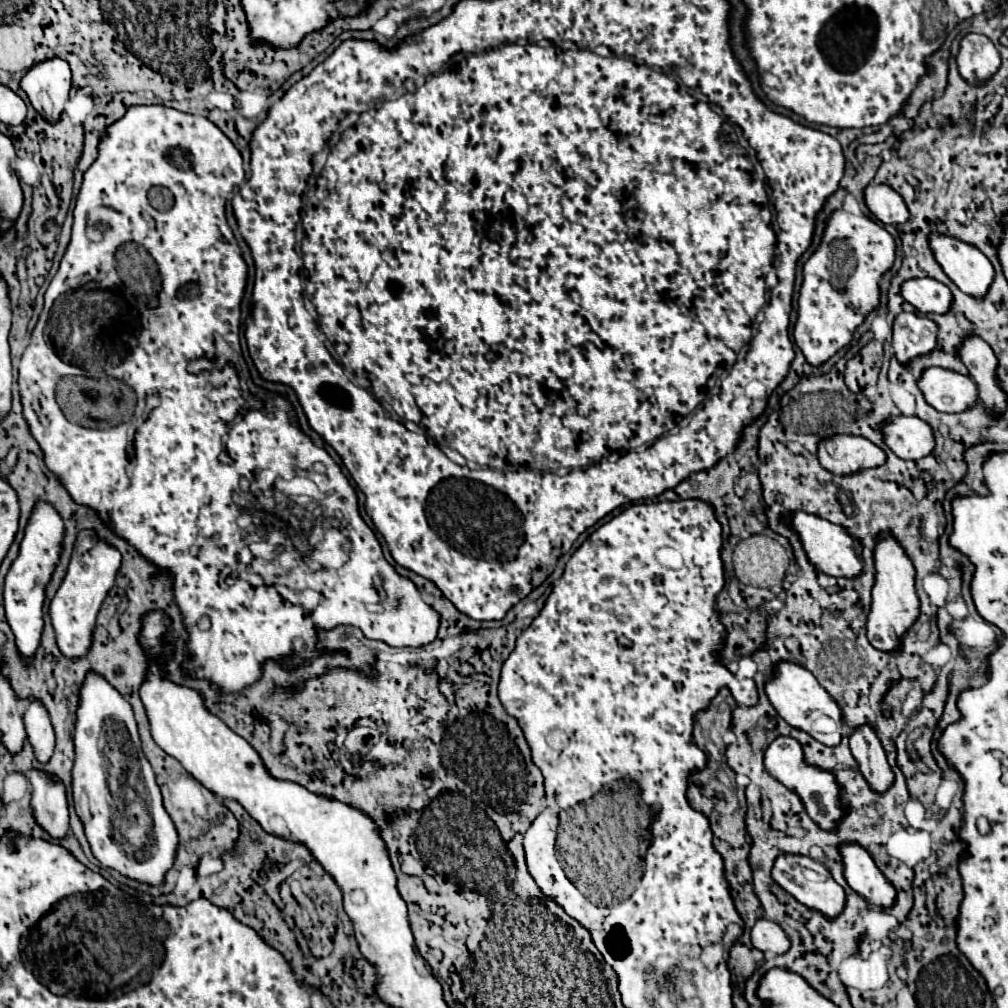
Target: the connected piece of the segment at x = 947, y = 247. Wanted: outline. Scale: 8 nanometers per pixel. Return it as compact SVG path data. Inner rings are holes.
M930 234L930 246L942 270L964 294L978 300L986 296L994 280L994 268L978 248L944 234Z

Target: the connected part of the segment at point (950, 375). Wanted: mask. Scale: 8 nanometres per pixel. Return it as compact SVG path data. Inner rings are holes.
M928 368L918 386L922 388L926 402L938 412L964 412L978 402L976 382L970 376L952 370Z

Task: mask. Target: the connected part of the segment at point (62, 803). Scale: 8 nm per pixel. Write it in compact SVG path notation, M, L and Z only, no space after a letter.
M32 770L28 780L32 784L30 806L36 824L44 828L52 838L62 840L70 830L64 784L38 770Z

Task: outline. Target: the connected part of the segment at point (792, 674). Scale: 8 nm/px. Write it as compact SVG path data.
M780 662L774 672L774 680L766 684L766 694L772 702L772 706L778 710L778 714L792 726L806 734L810 734L814 740L826 744L826 746L838 746L842 740L842 726L844 726L844 714L842 708L834 702L834 698L818 684L818 680L808 672L806 668L792 664L792 662Z

